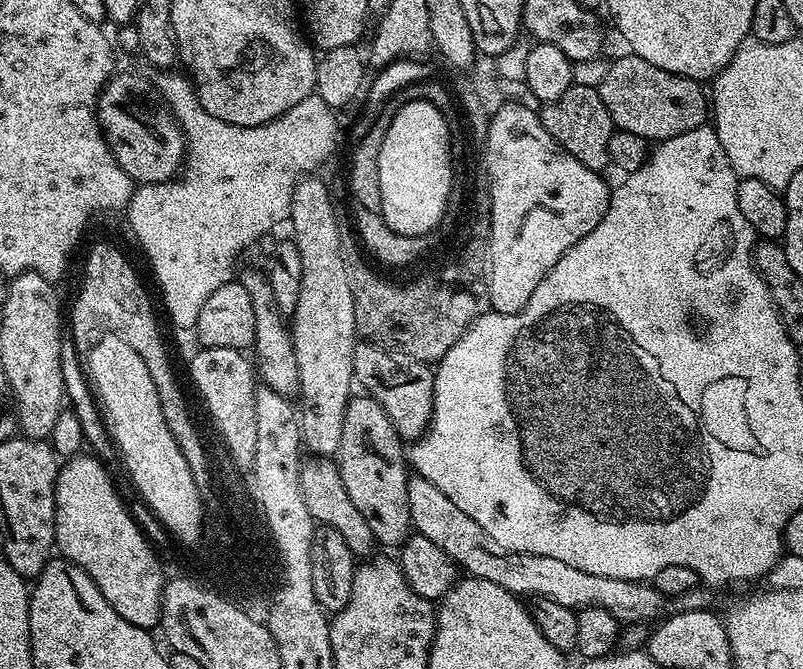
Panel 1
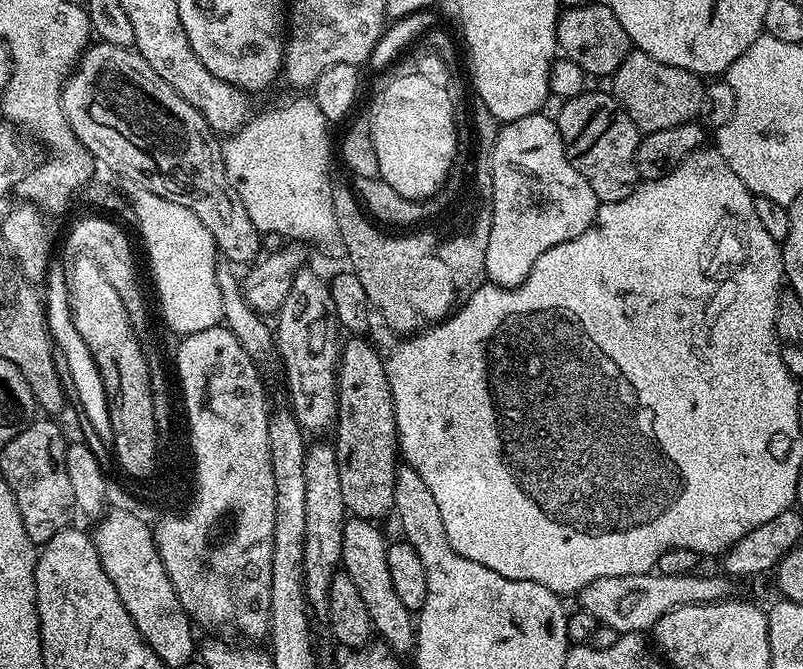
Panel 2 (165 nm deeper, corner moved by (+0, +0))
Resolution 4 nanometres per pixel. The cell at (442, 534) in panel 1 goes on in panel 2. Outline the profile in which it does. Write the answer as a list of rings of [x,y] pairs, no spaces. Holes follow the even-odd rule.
[[[651,571],[614,578],[598,578],[590,581],[578,593],[579,607],[586,614],[594,614],[597,622],[603,627],[613,628],[618,634],[644,634],[656,625],[662,614],[670,614],[670,610],[678,610],[678,606],[713,604],[719,600],[727,600],[733,595],[733,581],[727,575],[700,575],[662,576]]]

